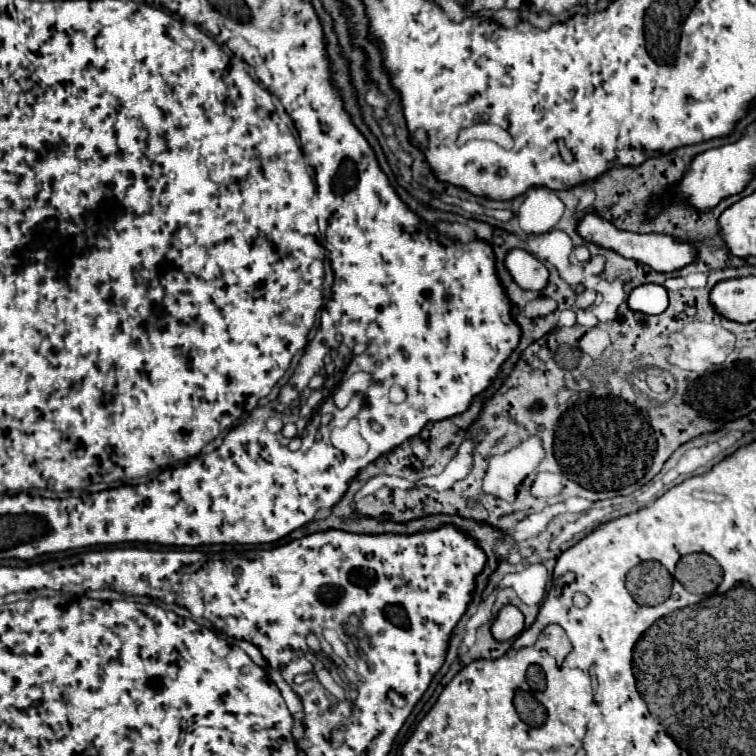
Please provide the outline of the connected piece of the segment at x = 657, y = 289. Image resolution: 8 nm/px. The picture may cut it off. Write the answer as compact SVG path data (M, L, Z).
M649 283L649 285L641 285L635 287L629 295L629 307L633 311L649 311L649 313L661 313L667 309L669 299L667 299L667 291L661 285Z

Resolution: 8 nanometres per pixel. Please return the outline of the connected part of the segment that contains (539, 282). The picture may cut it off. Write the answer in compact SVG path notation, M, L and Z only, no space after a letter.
M511 249L505 255L503 265L507 267L513 281L525 291L543 291L543 287L547 285L549 271L535 255L523 249Z

